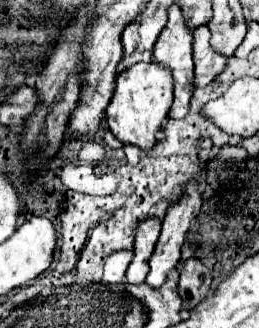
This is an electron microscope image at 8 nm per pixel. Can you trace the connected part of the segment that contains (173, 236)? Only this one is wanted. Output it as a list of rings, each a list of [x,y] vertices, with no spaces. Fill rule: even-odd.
[[[191,180],[191,184],[185,186],[183,196],[173,202],[163,218],[161,236],[157,240],[157,248],[149,260],[151,272],[147,274],[149,286],[159,288],[167,280],[167,272],[175,268],[181,260],[181,246],[185,242],[185,236],[191,228],[191,220],[199,214],[203,200],[199,192],[197,180]]]

